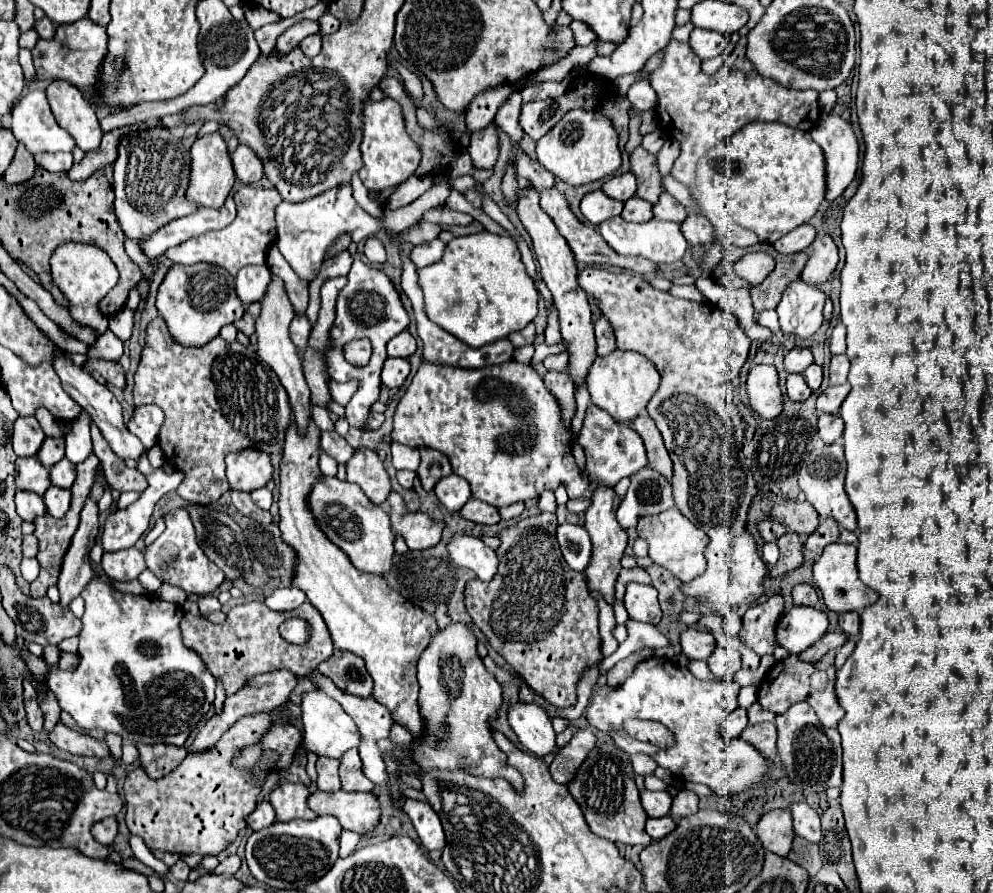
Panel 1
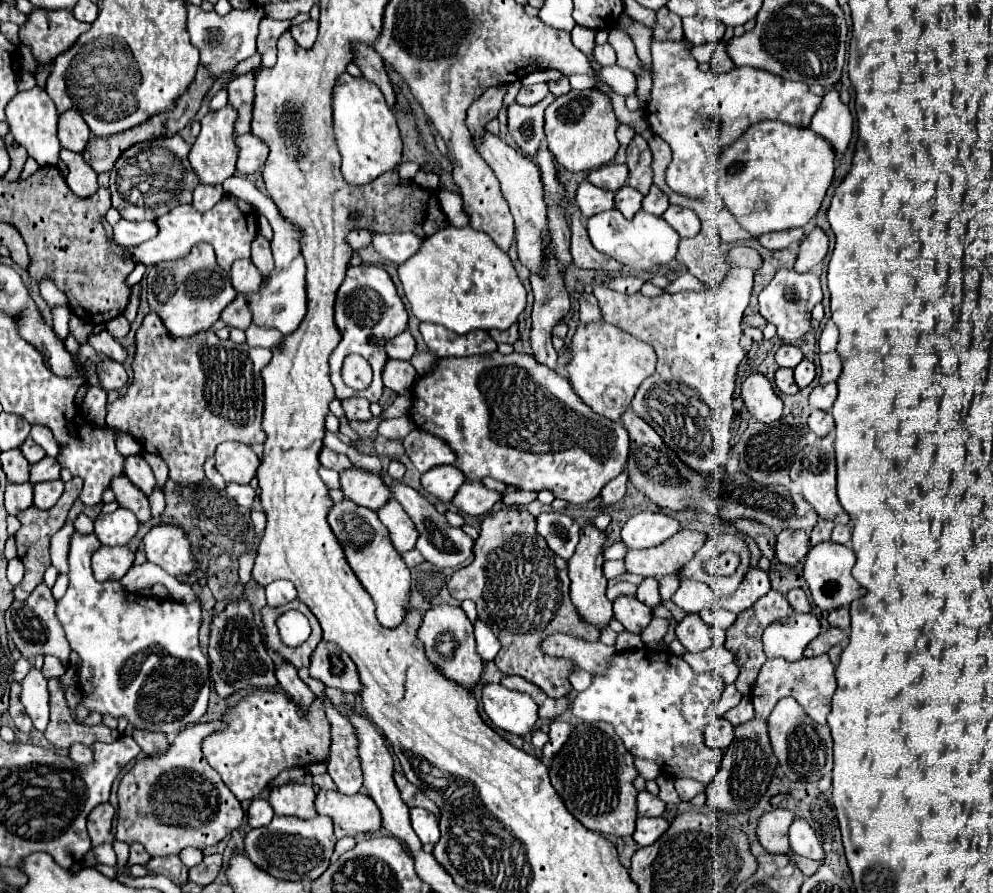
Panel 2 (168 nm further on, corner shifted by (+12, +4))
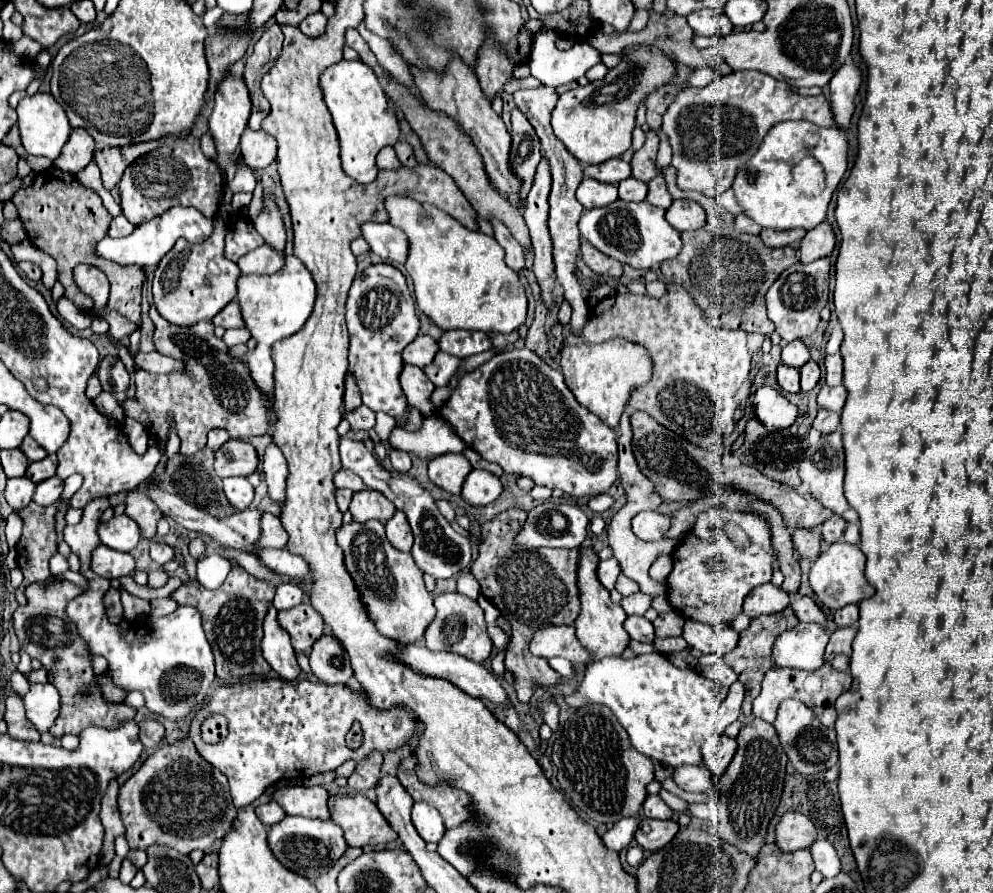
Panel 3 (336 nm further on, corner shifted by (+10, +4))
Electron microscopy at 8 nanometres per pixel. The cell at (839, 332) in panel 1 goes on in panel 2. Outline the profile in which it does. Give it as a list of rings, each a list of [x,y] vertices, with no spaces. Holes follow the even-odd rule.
[[[829,320],[819,337],[820,353],[835,352],[835,346],[837,346],[837,326]]]

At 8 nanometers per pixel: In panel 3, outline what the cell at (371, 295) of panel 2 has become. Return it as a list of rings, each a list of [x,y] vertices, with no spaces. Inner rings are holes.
[[[371,264],[355,278],[347,300],[347,326],[351,336],[349,370],[359,378],[363,404],[373,412],[385,412],[405,420],[409,404],[399,384],[399,374],[405,366],[401,352],[417,338],[421,322],[407,280],[395,266]]]

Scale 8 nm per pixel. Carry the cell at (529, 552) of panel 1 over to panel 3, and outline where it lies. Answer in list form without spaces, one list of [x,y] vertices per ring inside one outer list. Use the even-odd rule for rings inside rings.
[[[505,510],[495,516],[491,522],[481,526],[483,544],[479,546],[479,558],[473,562],[471,572],[481,584],[481,594],[493,602],[499,612],[509,618],[513,626],[513,638],[507,648],[505,668],[515,676],[515,688],[519,702],[529,702],[533,696],[533,686],[537,684],[559,684],[561,676],[547,664],[547,660],[533,656],[529,652],[529,640],[539,626],[547,622],[567,622],[573,624],[579,616],[579,588],[577,588],[577,566],[579,566],[579,550],[559,550],[559,548],[543,548],[543,550],[515,550],[515,530],[519,530],[521,520],[527,516],[525,510]]]

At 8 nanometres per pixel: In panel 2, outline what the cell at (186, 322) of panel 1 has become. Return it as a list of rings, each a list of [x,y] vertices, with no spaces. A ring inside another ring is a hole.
[[[209,244],[193,246],[185,258],[159,262],[147,274],[149,308],[157,312],[169,334],[175,338],[189,338],[209,330],[235,296],[237,292],[229,282],[229,274],[215,262],[215,252]]]

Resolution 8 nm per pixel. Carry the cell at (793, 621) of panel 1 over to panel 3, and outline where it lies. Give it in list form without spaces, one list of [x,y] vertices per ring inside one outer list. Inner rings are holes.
[[[799,622],[795,630],[787,630],[787,634],[781,634],[775,640],[773,658],[777,666],[813,672],[825,662],[823,654],[827,642],[829,636],[823,626]]]

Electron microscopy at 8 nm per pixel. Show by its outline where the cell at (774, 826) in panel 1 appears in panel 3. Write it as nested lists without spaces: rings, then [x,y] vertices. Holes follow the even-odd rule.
[[[787,812],[777,824],[777,846],[783,852],[795,852],[809,848],[817,840],[817,828],[813,822],[799,812]]]

